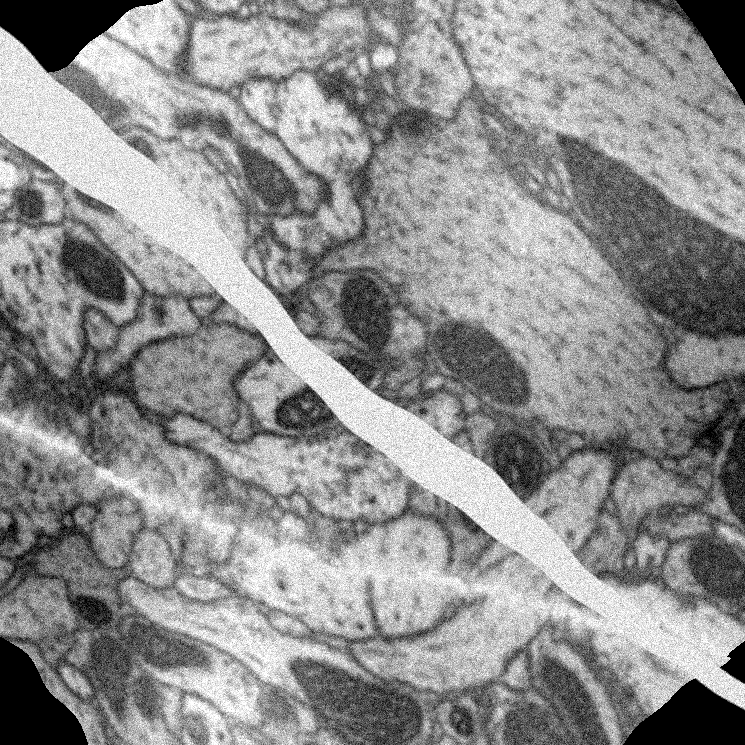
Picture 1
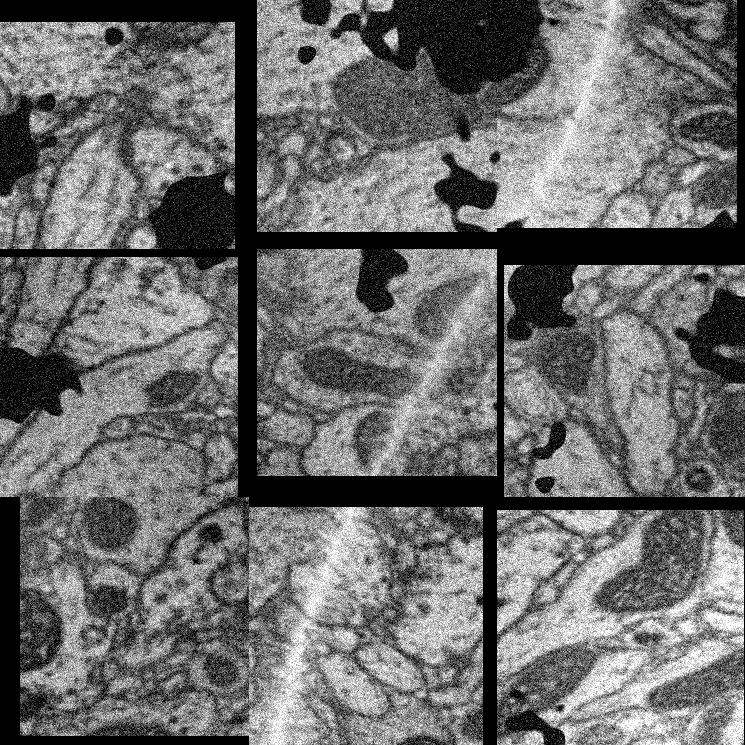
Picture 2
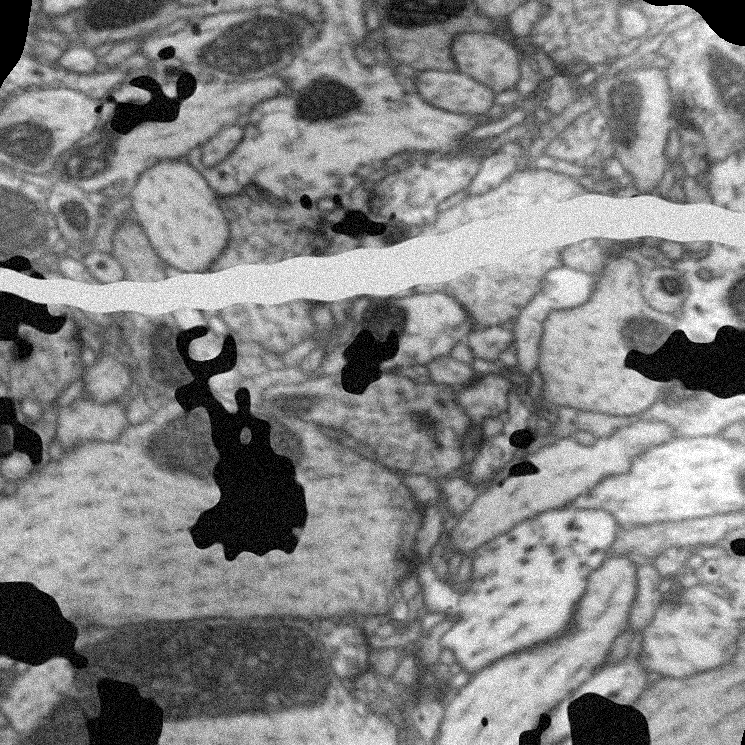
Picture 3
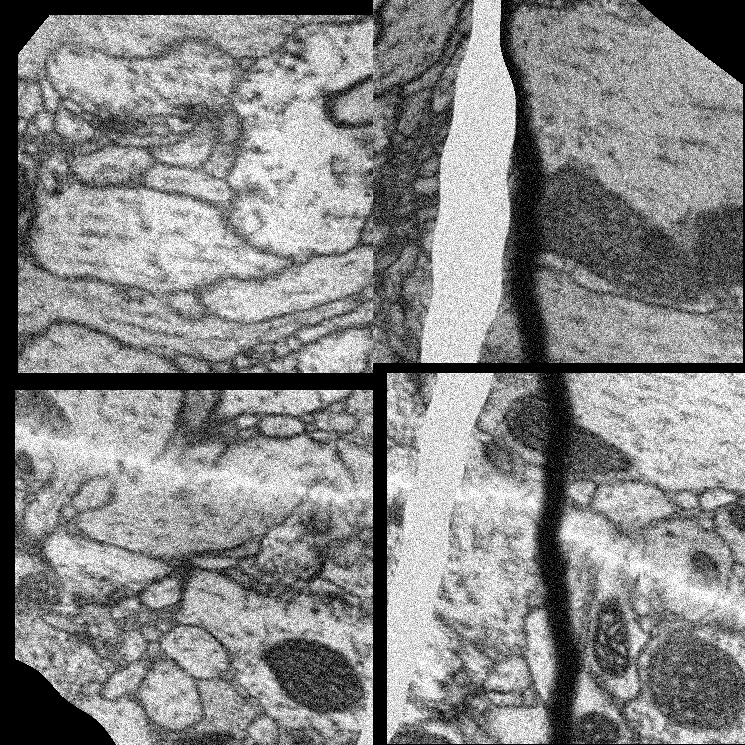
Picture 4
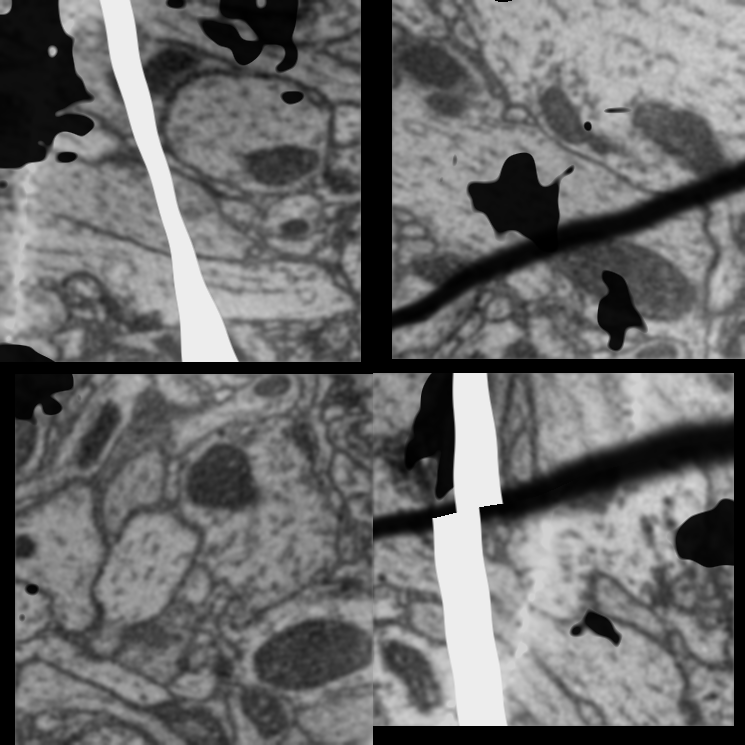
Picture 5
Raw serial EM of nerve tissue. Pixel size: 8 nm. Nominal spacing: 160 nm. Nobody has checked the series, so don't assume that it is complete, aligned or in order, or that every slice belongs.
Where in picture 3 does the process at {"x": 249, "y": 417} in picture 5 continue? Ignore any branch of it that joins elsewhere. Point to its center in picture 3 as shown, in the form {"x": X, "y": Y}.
{"x": 416, "y": 423}

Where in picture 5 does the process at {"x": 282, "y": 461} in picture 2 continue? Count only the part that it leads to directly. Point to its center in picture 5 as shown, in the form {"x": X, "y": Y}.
{"x": 128, "y": 203}

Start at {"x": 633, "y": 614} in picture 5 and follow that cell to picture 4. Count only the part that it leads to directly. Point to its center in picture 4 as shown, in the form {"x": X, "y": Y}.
{"x": 199, "y": 185}

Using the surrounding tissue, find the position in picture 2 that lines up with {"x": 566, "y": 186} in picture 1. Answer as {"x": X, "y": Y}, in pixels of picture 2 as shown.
{"x": 358, "y": 126}

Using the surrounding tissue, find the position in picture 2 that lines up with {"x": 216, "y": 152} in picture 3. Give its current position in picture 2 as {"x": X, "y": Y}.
{"x": 564, "y": 568}

